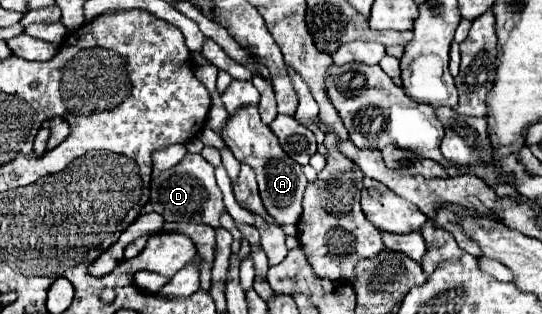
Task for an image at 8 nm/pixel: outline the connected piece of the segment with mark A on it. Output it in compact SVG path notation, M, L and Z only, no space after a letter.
M243 106L237 112L233 112L221 130L221 138L225 140L225 144L231 148L231 152L241 164L247 164L255 170L261 200L267 212L275 218L275 222L295 224L301 216L301 200L303 200L303 190L307 186L307 178L301 166L281 150L277 136L271 132L271 128L261 122L257 106Z

